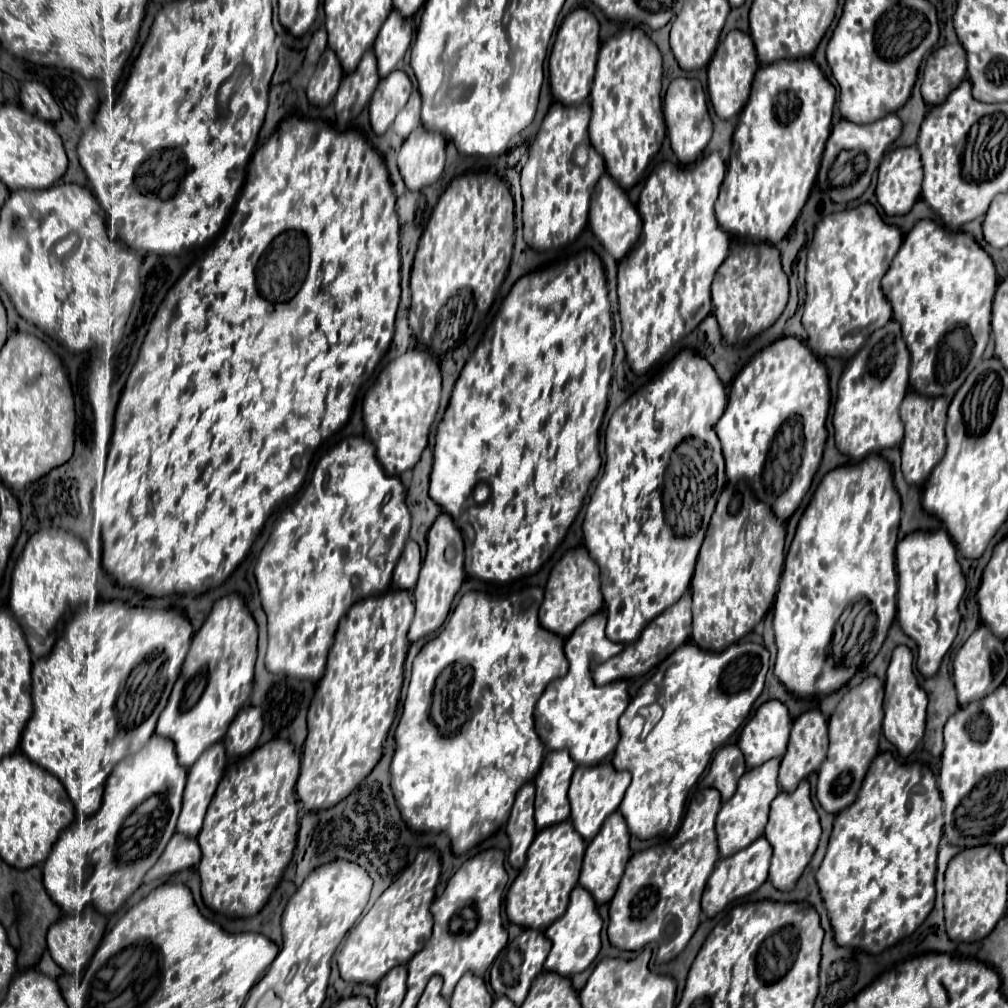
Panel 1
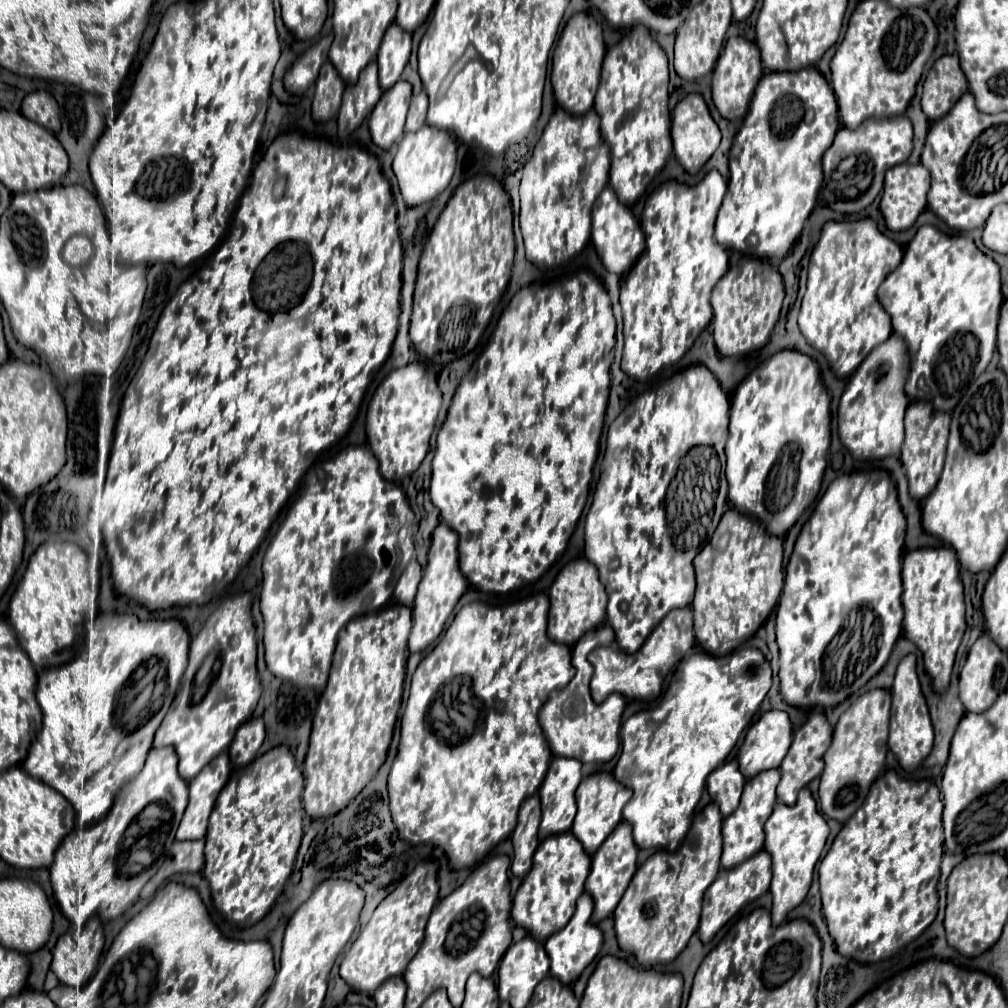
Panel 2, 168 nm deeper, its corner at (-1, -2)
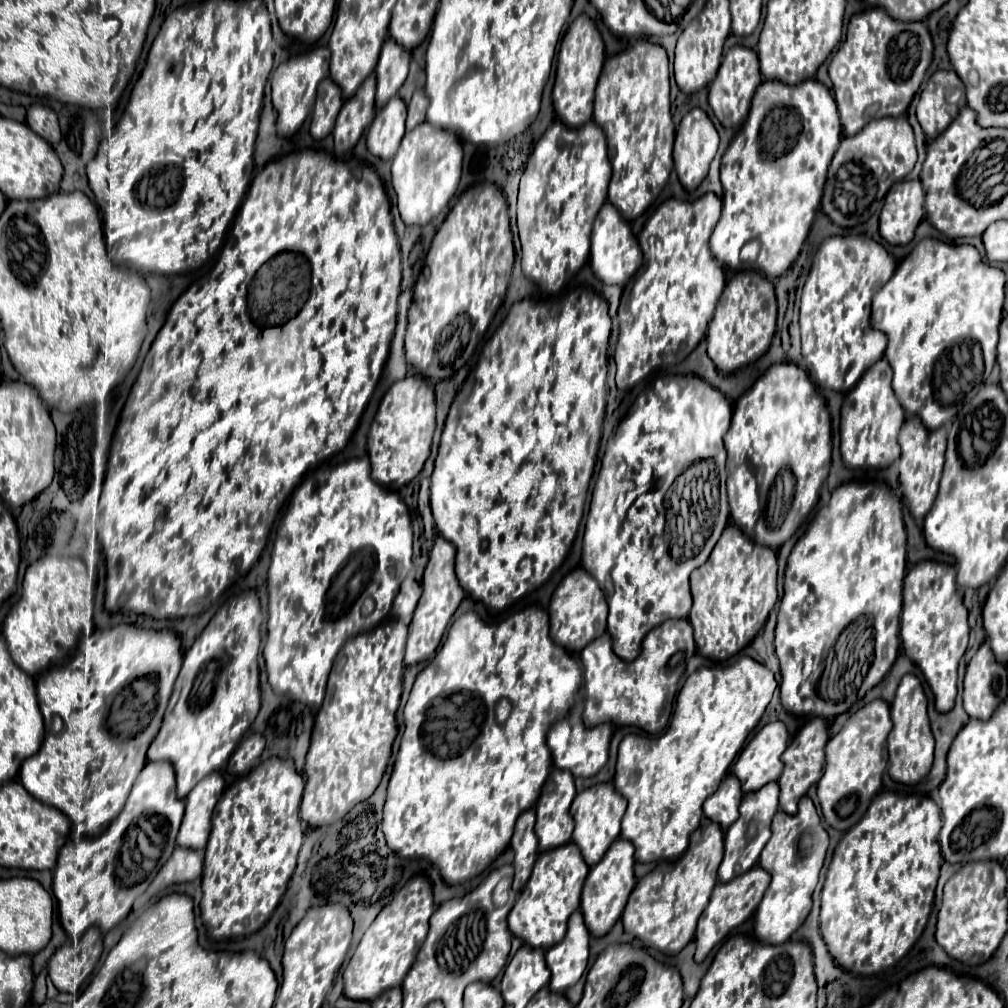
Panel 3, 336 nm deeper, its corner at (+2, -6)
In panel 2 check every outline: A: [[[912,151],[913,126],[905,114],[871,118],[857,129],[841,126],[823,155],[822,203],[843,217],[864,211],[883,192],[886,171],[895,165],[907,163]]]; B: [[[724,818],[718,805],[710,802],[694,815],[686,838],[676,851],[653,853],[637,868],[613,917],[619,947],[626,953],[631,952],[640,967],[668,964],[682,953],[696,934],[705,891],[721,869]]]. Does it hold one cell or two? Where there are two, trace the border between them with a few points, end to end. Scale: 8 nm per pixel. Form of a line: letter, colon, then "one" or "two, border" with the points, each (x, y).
A: one
B: one

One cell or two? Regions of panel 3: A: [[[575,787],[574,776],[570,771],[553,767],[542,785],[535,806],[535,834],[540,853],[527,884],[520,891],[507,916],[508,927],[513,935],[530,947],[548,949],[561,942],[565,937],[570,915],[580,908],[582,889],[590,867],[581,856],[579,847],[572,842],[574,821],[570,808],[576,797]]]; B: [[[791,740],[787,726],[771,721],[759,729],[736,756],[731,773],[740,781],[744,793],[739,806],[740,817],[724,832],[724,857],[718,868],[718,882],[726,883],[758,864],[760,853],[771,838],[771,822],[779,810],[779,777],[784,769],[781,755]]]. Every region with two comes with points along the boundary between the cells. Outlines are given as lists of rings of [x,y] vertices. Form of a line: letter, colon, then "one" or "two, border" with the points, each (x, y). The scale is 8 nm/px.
A: two, border (571, 842), (565, 842), (540, 852)
B: two, border (777, 781), (771, 780), (755, 790), (744, 793)

